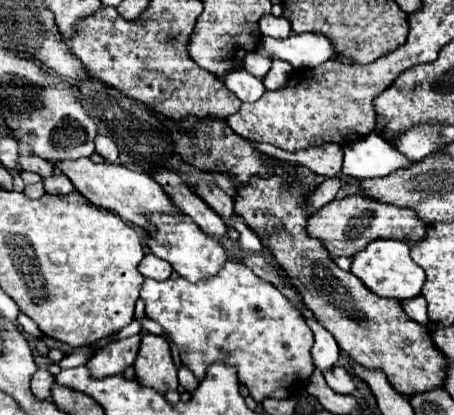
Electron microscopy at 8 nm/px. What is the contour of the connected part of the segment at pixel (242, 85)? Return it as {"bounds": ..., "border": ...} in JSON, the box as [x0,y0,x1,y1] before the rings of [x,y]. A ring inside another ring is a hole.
{"bounds":[222,68,264,103],"border":[[[244,68],[230,70],[222,82],[224,82],[224,86],[226,86],[232,94],[236,94],[238,100],[243,103],[256,102],[256,100],[264,94],[264,84],[262,84],[262,80],[250,76]]]}

